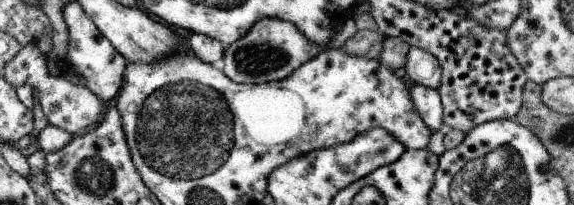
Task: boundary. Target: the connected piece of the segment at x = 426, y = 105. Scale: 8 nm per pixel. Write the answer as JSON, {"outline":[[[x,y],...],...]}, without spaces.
{"outline":[[[414,83],[408,89],[410,90],[410,99],[412,99],[416,111],[421,115],[430,132],[445,129],[444,112],[438,90],[418,85],[418,83]]]}

